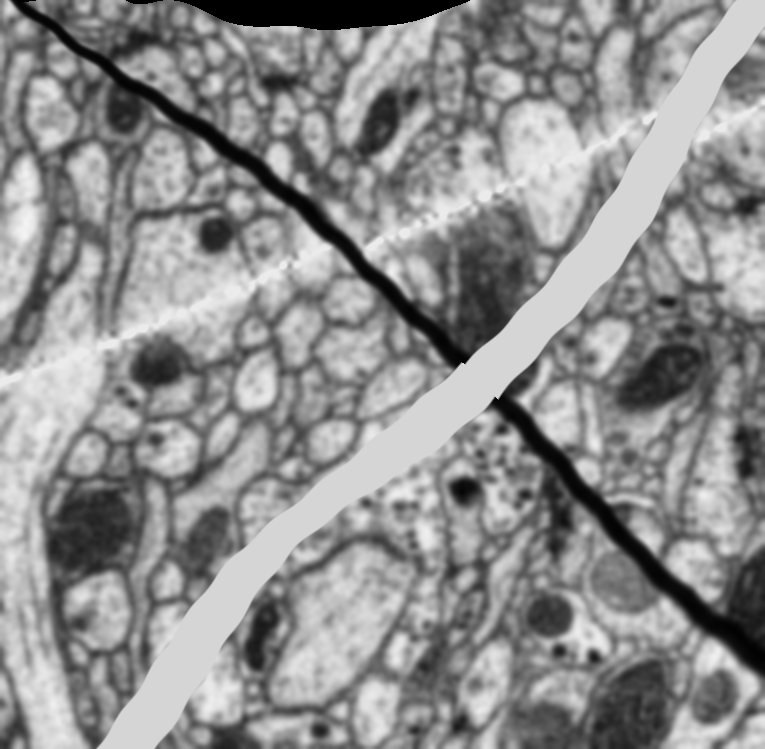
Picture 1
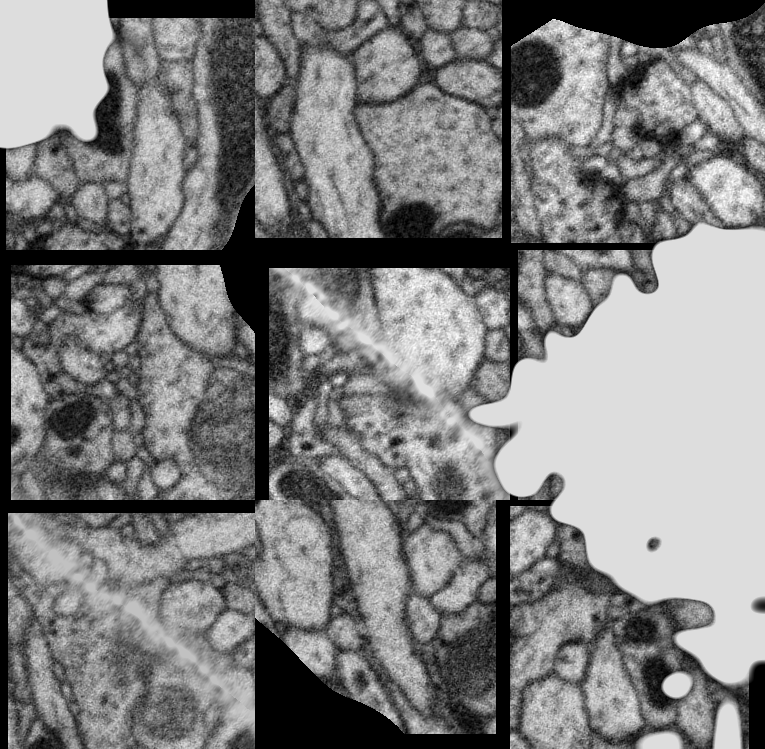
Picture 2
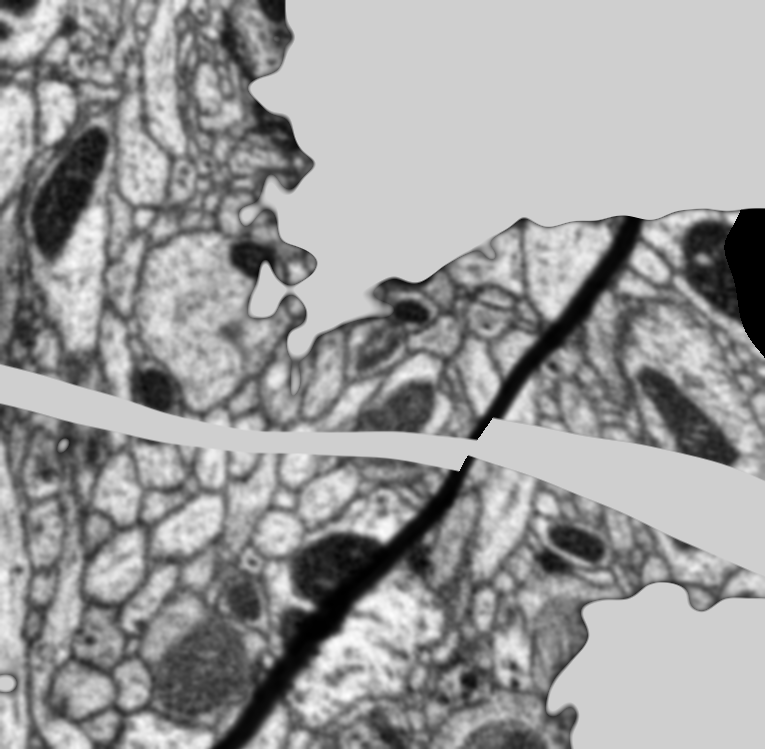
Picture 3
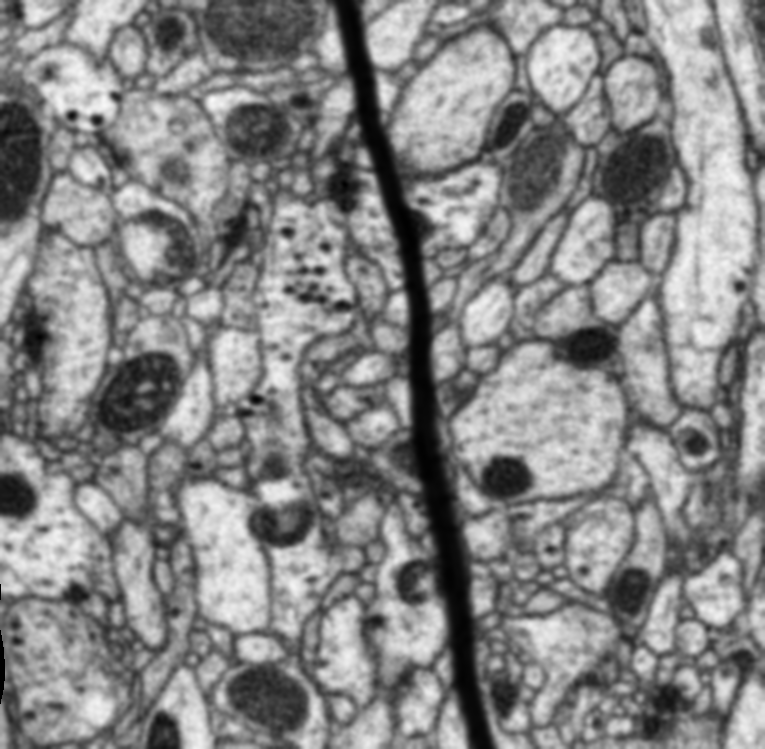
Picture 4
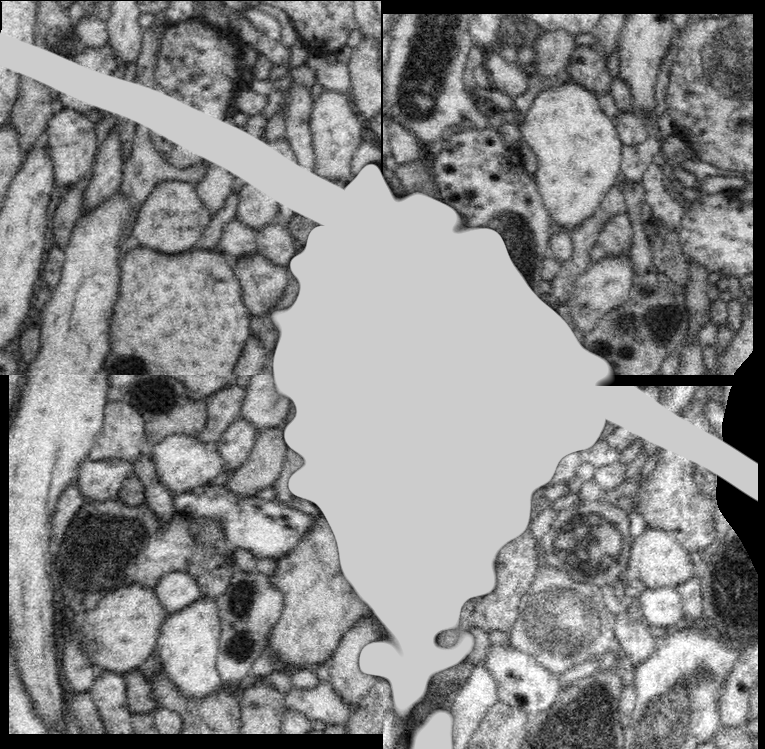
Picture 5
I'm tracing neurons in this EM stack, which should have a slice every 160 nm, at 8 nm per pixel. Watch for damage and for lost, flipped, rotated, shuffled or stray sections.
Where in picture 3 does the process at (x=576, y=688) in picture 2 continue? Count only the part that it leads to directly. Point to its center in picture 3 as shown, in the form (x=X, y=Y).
(x=81, y=690)

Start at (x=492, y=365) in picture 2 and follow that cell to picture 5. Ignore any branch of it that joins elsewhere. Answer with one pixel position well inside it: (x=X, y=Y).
(x=615, y=238)

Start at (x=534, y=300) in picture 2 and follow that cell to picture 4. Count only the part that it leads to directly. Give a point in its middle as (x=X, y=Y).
(x=450, y=395)

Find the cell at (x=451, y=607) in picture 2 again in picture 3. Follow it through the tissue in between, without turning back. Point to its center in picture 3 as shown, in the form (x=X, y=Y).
(x=44, y=525)

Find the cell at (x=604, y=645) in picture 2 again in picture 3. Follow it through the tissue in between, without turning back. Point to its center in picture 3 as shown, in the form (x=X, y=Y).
(x=163, y=748)

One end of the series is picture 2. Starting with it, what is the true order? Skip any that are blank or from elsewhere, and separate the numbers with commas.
2, 5, 1, 4, 3

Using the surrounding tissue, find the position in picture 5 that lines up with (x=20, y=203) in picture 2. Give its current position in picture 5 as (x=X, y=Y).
(x=336, y=697)

